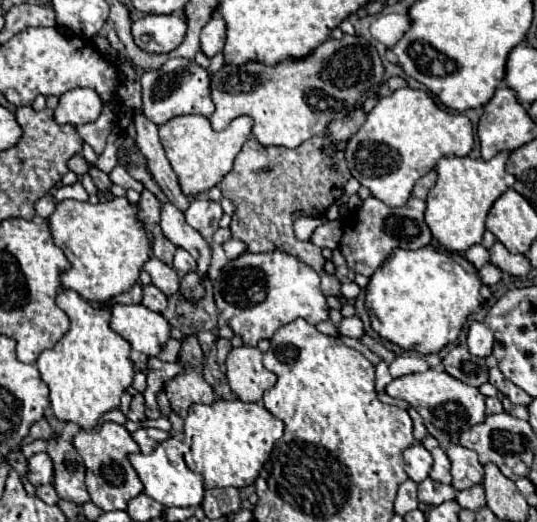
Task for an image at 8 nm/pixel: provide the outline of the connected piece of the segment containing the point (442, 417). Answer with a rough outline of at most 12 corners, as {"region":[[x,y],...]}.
{"region":[[443,369],[397,377],[441,445],[485,419],[479,389]]}

